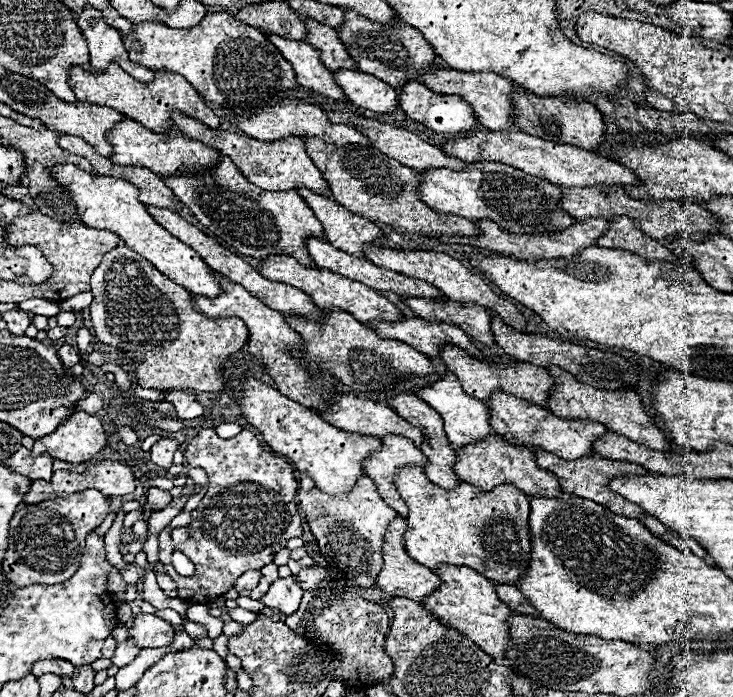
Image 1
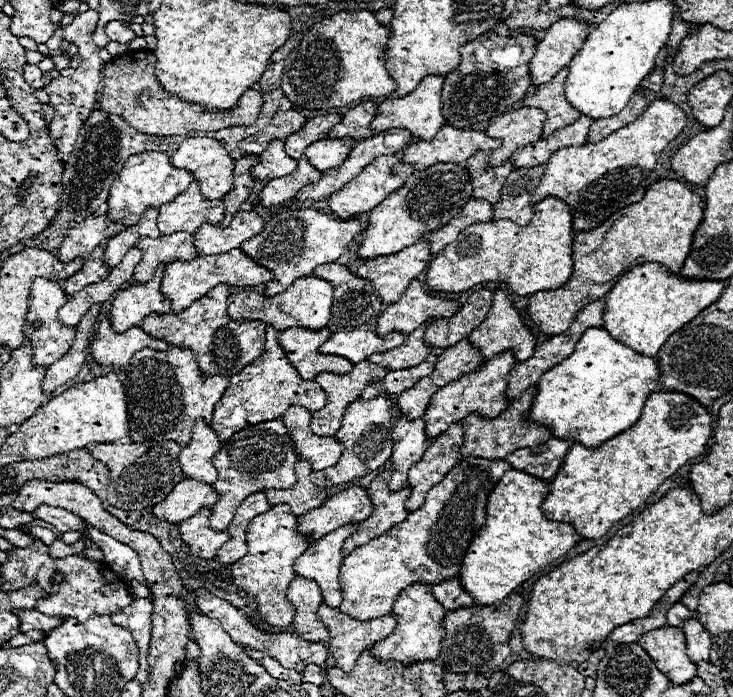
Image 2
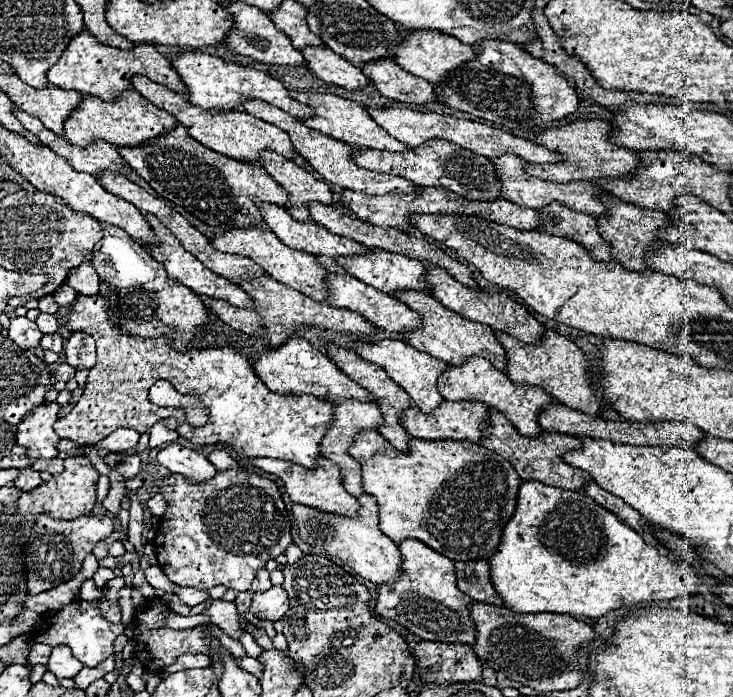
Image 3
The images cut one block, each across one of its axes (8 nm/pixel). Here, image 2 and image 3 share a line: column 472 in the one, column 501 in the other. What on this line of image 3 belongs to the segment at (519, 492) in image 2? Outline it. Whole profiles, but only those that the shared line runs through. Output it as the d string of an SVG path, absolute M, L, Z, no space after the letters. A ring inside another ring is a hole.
M524 480L520 484L512 522L508 522L502 542L488 566L492 586L504 600L504 606L524 614L558 612L578 618L600 618L610 610L630 608L644 600L674 600L682 594L696 592L700 586L694 568L676 566L662 556L658 548L648 546L636 530L620 522L616 514L592 502L592 498L574 490L546 486L536 480Z

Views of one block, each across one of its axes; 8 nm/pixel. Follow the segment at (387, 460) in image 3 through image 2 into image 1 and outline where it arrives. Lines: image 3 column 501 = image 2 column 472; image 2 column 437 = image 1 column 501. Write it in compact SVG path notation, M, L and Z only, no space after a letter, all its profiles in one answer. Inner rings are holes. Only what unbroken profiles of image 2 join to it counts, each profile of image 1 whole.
M406 466L396 472L394 476L396 488L400 490L406 506L408 506L408 532L404 536L404 546L408 554L422 566L438 568L440 564L454 564L454 566L468 566L478 570L482 576L490 578L496 584L518 584L530 566L530 550L532 550L532 536L528 526L530 516L530 500L524 492L520 492L512 484L500 484L494 492L484 492L474 484L462 482L454 490L444 490L432 484L420 468Z

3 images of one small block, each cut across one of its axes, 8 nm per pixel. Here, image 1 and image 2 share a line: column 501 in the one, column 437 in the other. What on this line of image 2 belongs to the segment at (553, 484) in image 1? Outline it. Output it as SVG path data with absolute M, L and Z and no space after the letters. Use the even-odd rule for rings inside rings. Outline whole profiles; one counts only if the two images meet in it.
M462 422L452 424L444 434L430 440L424 458L416 462L408 474L408 486L412 488L412 494L406 504L408 512L418 510L424 504L428 490L436 486L446 476L446 472L458 464L462 442L464 442Z

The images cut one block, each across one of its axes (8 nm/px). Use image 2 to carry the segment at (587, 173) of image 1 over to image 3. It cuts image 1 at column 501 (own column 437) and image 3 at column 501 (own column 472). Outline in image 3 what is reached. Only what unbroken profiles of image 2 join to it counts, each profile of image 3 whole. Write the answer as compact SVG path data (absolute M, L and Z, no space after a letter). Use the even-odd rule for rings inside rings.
M366 106L366 110L390 136L394 136L396 140L400 140L408 146L422 146L426 140L442 138L442 140L454 142L466 150L482 154L486 158L500 156L500 154L516 154L526 162L542 162L542 164L560 162L560 156L546 150L544 146L538 146L526 138L512 136L508 132L490 128L480 122L472 122L472 120L464 120L464 118L456 118L456 116L444 116L444 114L436 114L436 112L418 112L418 110L410 110L410 108L380 108L380 106L370 108L370 106Z

